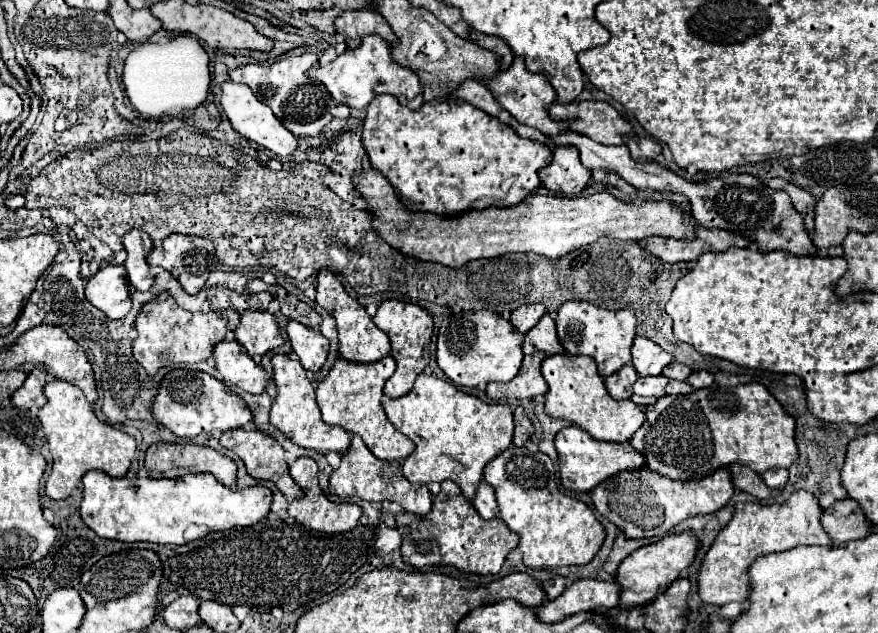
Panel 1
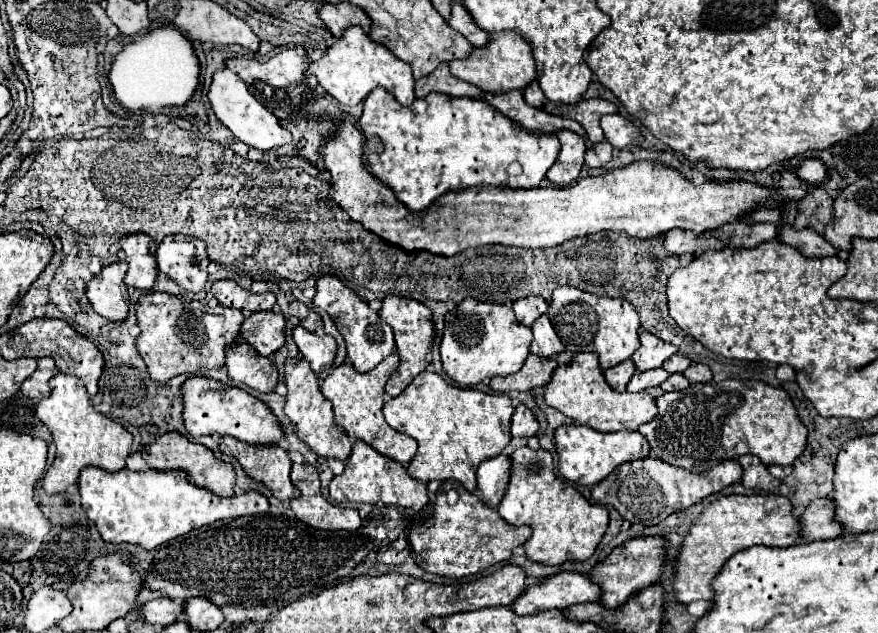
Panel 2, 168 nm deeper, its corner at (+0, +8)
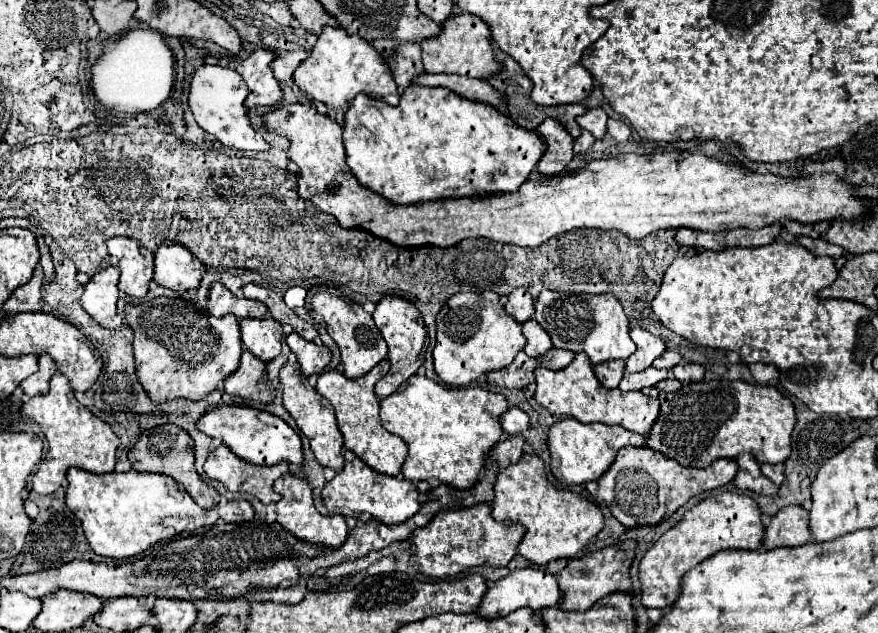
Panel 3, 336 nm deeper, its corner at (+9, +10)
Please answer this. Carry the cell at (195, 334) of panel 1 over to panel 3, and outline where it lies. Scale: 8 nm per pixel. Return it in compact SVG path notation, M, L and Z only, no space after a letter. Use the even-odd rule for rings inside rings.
M160 296L150 302L128 304L126 322L134 330L138 382L156 404L172 398L198 402L240 366L240 330L238 320L230 314L228 318L212 318L208 310L198 308L194 302Z

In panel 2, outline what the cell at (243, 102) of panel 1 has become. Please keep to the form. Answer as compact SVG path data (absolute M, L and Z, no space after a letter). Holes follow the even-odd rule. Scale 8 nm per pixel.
M229 68L219 70L213 74L213 82L211 82L211 90L209 90L209 102L215 110L215 116L245 144L259 148L259 150L271 150L271 148L279 148L283 144L291 142L291 132L287 128L281 126L279 118L269 112L261 102L257 102L253 98L253 94L247 90L245 82L231 72Z

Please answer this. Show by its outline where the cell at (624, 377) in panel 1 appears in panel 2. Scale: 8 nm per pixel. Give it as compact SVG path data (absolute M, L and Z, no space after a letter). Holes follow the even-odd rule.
M625 360L625 362L621 362L621 364L617 364L617 366L611 366L609 370L605 370L605 378L607 378L607 382L609 382L609 386L611 386L613 390L625 392L627 382L631 380L633 372L635 372L633 360Z

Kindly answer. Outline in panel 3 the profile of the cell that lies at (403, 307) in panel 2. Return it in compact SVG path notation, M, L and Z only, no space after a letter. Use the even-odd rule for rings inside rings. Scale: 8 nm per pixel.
M386 296L378 302L374 314L372 314L378 330L382 332L386 344L388 344L388 360L390 360L390 372L376 384L374 392L376 396L390 396L392 392L396 392L412 374L418 372L418 368L422 366L420 360L420 352L424 348L424 338L426 338L426 328L424 328L424 320L420 316L420 312L416 310L416 306L404 298L398 296Z

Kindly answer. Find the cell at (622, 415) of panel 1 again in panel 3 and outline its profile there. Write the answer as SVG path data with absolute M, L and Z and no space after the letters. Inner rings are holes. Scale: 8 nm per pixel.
M584 352L576 354L570 366L562 370L548 370L548 368L536 368L536 402L550 410L552 414L572 416L584 424L590 422L602 422L602 424L620 424L636 434L648 436L654 422L658 420L660 402L656 398L644 396L642 392L622 392L620 388L608 390L604 388L598 378L594 376L592 364Z

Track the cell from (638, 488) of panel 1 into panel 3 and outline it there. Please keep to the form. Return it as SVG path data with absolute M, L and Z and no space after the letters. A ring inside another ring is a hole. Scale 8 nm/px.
M626 446L618 452L614 464L606 470L606 474L590 484L586 490L594 498L596 504L608 506L620 524L626 528L634 526L656 526L658 522L670 518L680 506L684 506L690 498L720 488L734 480L738 472L736 460L720 458L706 468L684 468L676 460L666 458L664 454L650 450L648 446Z

